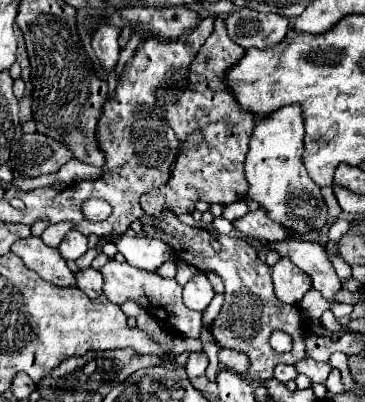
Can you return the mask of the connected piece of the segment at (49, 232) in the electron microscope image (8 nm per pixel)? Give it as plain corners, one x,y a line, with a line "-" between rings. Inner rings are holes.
71,221
55,223
55,225
49,225
49,227
43,231
41,239
43,239
47,245
57,247
57,245
59,245
59,241
65,237
65,233
67,233
67,231
71,231
71,229
75,229
75,223
71,223

